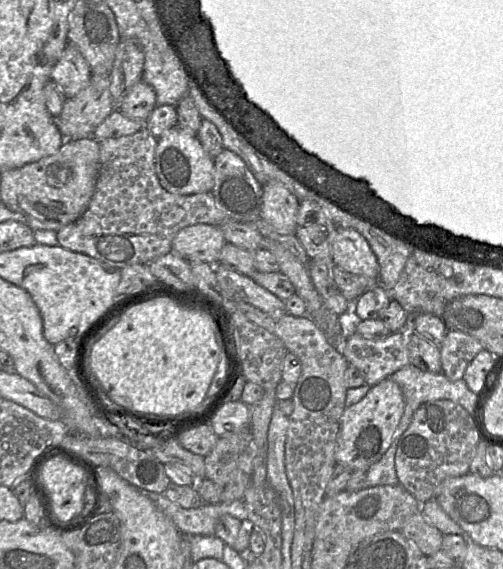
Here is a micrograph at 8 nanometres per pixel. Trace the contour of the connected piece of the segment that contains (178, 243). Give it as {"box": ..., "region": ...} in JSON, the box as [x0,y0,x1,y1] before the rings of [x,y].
{"box":[172,224,226,263],"region":[[[195,224],[181,229],[172,241],[172,252],[188,261],[218,263],[226,240],[218,226]]]}

